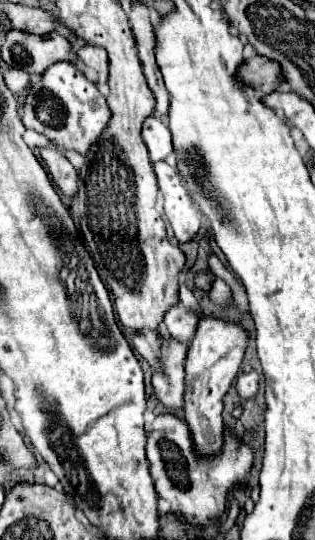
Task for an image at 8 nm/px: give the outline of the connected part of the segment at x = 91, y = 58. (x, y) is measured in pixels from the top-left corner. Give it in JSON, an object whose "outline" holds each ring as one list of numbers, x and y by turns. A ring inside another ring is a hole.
{"outline":[[86,44,78,50,78,56,82,58,82,62,90,68,94,68,100,76,100,84,108,80,108,54,104,48,100,46,92,46,92,44]]}

